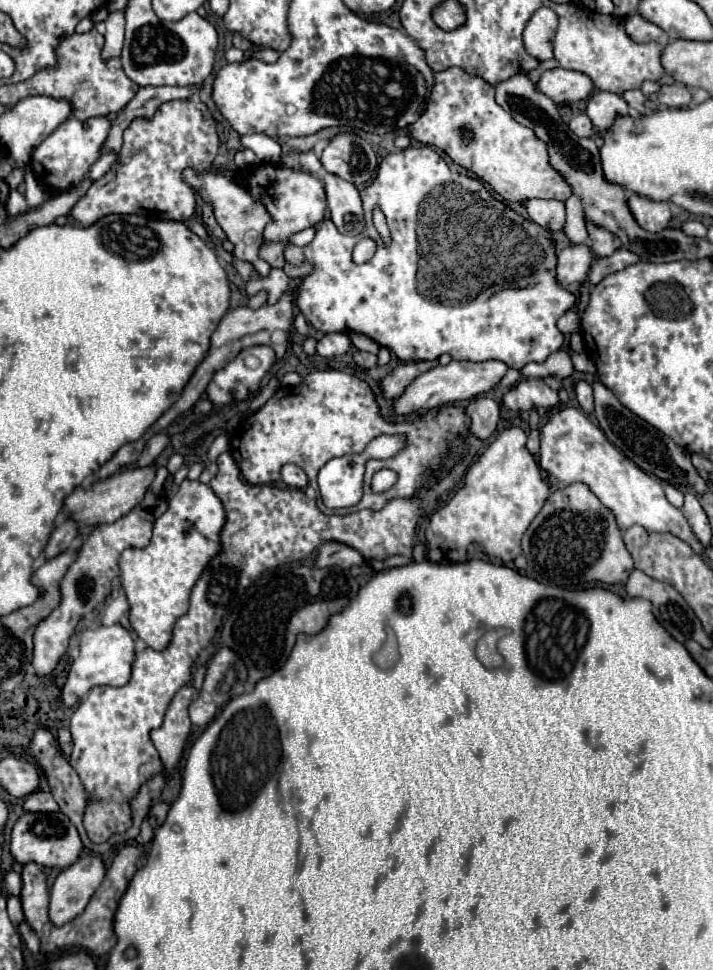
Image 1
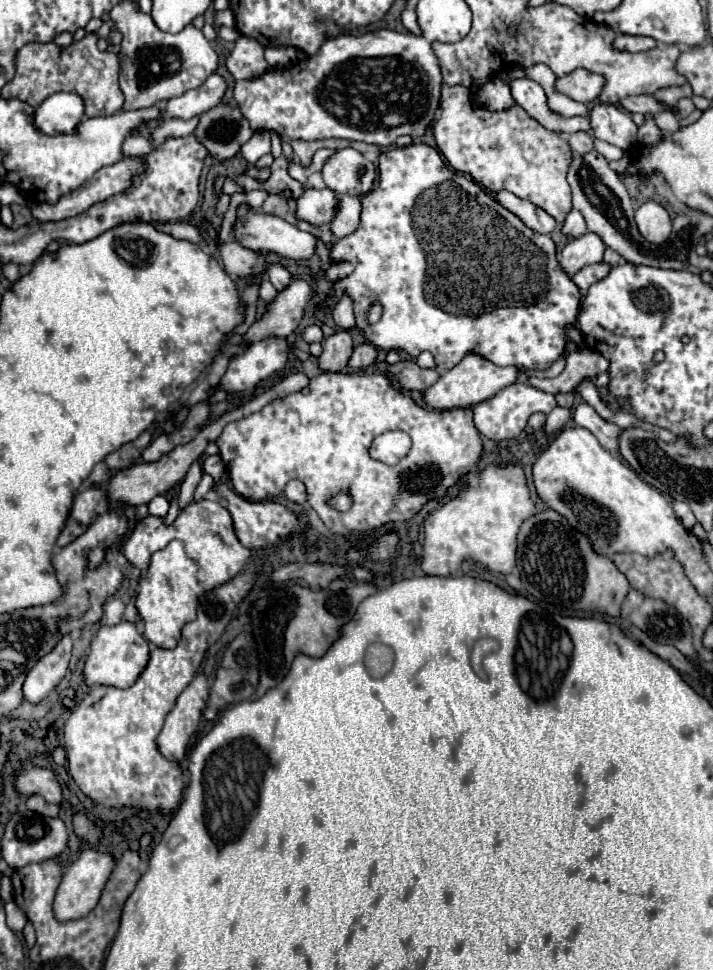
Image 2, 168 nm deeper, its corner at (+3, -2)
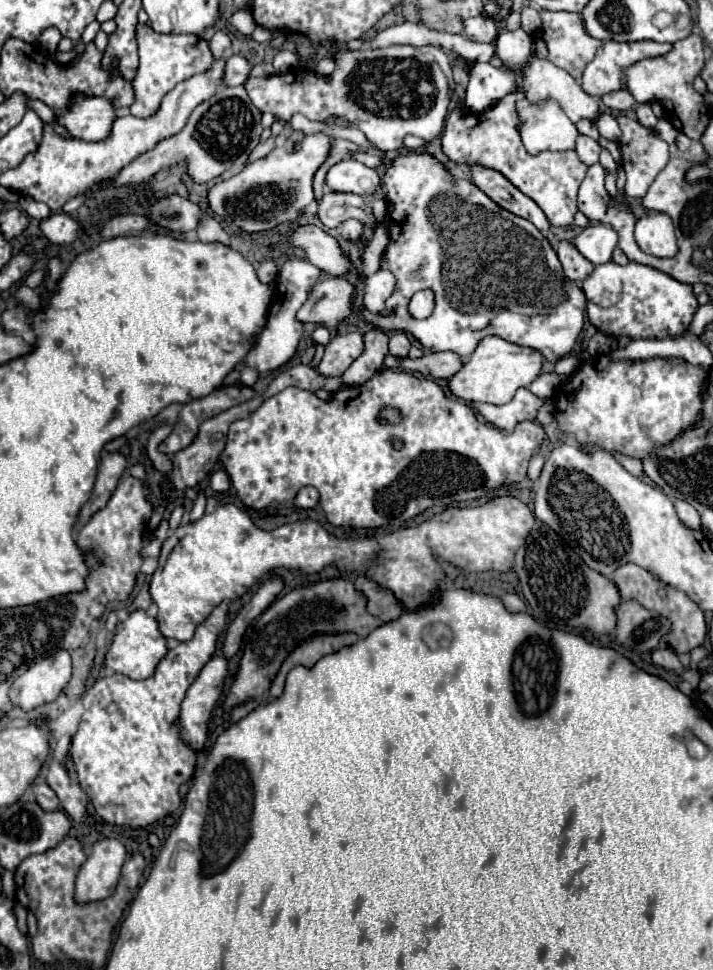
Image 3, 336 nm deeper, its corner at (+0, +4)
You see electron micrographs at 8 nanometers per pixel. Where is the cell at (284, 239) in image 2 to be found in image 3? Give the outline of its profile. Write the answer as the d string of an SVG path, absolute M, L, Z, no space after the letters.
M295 226L287 234L287 240L293 246L301 248L311 264L321 268L323 272L329 272L331 276L349 274L353 268L349 254L341 250L333 236L329 236L325 230L317 226Z

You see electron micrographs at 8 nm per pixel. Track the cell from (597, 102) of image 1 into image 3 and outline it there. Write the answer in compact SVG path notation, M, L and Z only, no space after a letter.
M601 112L599 118L595 120L597 128L599 128L599 134L609 138L609 140L619 140L621 138L621 128L619 128L619 122L615 118L615 114L611 112Z

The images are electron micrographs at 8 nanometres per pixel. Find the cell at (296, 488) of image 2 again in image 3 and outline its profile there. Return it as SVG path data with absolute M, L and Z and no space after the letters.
M303 486L293 500L293 504L299 508L313 508L317 502L319 502L319 492L313 486Z

